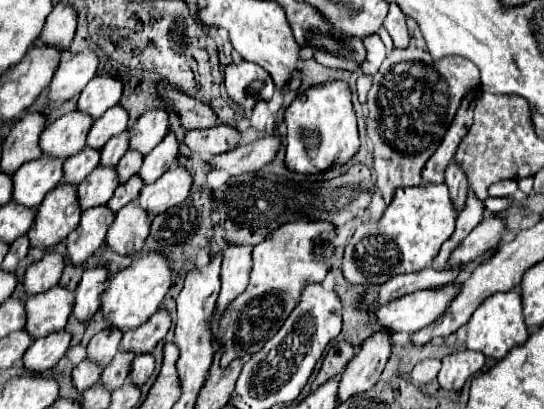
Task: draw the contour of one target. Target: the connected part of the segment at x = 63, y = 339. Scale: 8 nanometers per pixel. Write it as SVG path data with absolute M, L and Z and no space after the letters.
M65 330L53 332L49 334L49 338L35 340L23 356L23 368L31 374L43 374L63 358L69 348L69 342L71 334L67 334Z

